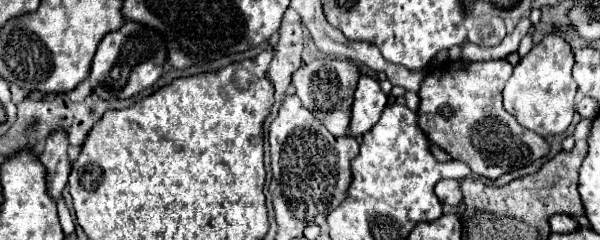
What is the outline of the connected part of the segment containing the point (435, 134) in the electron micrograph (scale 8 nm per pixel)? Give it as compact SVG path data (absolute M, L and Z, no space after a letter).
M450 60L434 66L434 70L430 70L422 80L418 92L418 126L424 130L428 140L488 180L496 180L510 170L532 164L534 160L544 158L550 150L546 138L526 130L504 110L502 90L510 74L512 66L508 60Z

